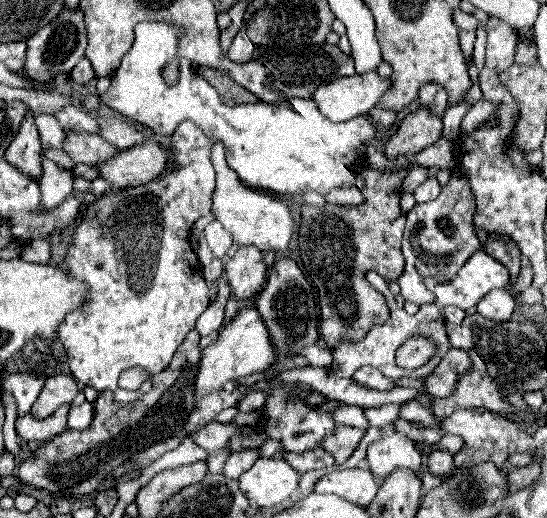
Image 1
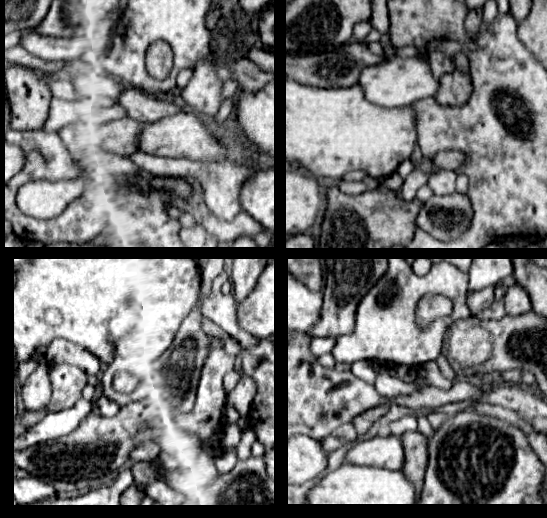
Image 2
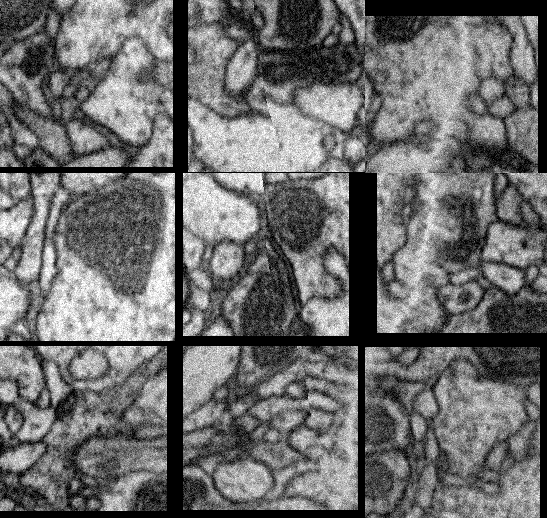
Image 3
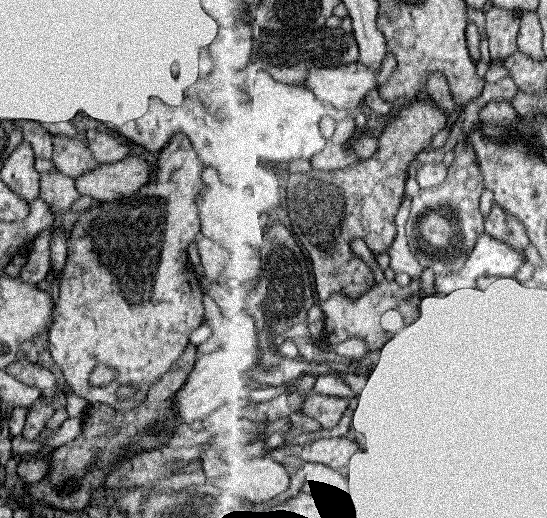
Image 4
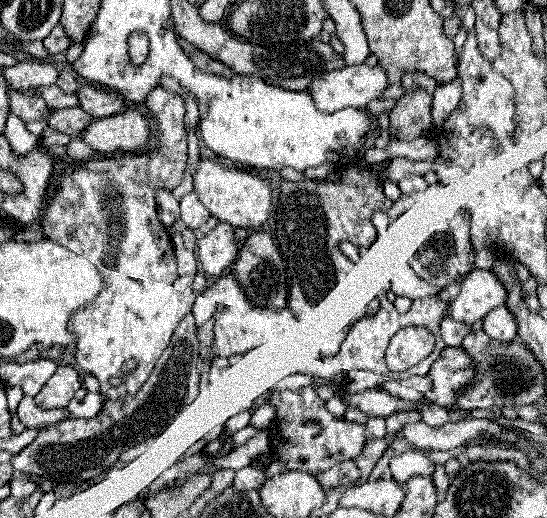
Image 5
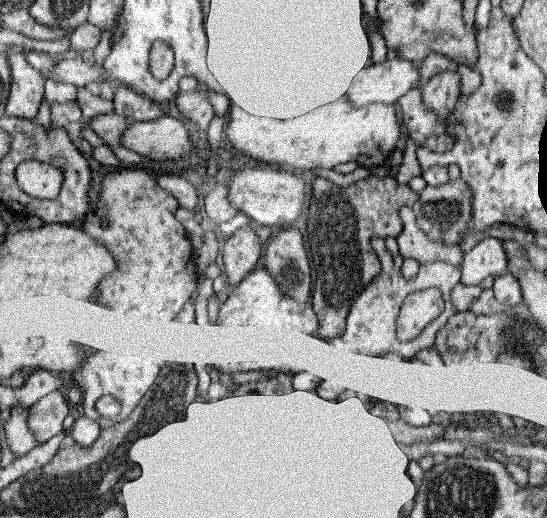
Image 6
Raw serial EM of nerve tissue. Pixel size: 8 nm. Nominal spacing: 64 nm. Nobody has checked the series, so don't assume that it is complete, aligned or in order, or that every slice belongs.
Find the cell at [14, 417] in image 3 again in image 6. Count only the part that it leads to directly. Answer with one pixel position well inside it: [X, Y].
[46, 418]

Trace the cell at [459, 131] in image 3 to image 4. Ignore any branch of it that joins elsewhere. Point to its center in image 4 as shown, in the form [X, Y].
[438, 89]

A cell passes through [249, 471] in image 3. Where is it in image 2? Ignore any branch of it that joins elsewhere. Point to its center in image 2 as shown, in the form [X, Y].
[300, 460]

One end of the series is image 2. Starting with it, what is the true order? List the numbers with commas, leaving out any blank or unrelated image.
2, 6, 5, 1, 4, 3

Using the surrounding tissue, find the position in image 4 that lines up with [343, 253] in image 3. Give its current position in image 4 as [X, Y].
[362, 243]

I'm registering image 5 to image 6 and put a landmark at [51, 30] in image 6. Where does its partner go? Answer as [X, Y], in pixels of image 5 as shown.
[24, 34]

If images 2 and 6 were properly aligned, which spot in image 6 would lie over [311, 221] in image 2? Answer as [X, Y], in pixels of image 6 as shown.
[304, 215]

